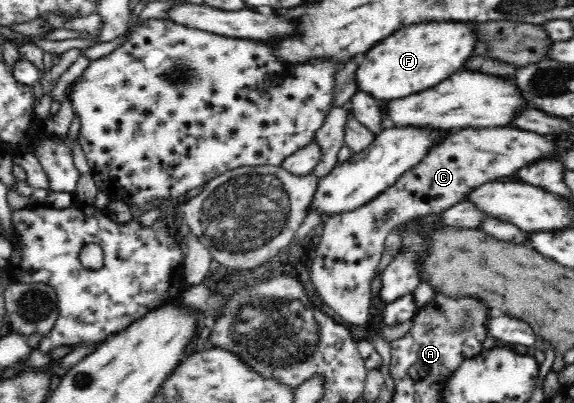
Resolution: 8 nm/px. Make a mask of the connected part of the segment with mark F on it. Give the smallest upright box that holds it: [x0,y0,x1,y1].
[356,23,476,100]

